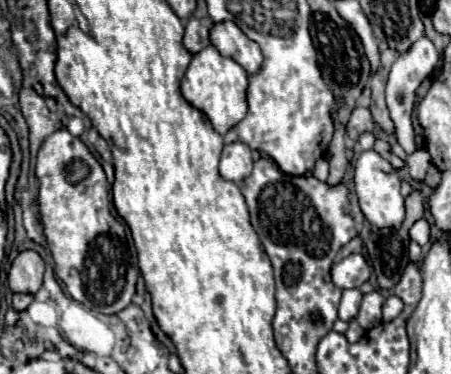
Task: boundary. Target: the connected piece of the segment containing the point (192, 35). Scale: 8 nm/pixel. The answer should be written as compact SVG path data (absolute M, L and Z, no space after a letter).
M190 17L188 19L188 25L186 25L186 33L184 33L184 49L188 53L198 53L202 51L206 45L210 45L210 39L208 39L208 29L200 23L200 19L194 19Z

